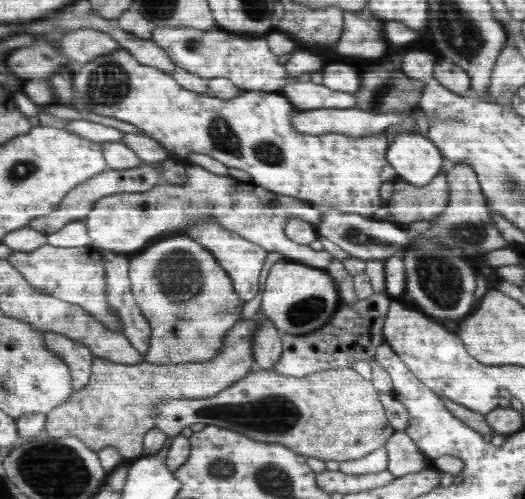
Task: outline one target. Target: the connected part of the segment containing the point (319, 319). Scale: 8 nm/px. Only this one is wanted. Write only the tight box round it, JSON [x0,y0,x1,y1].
[260,259,337,336]

